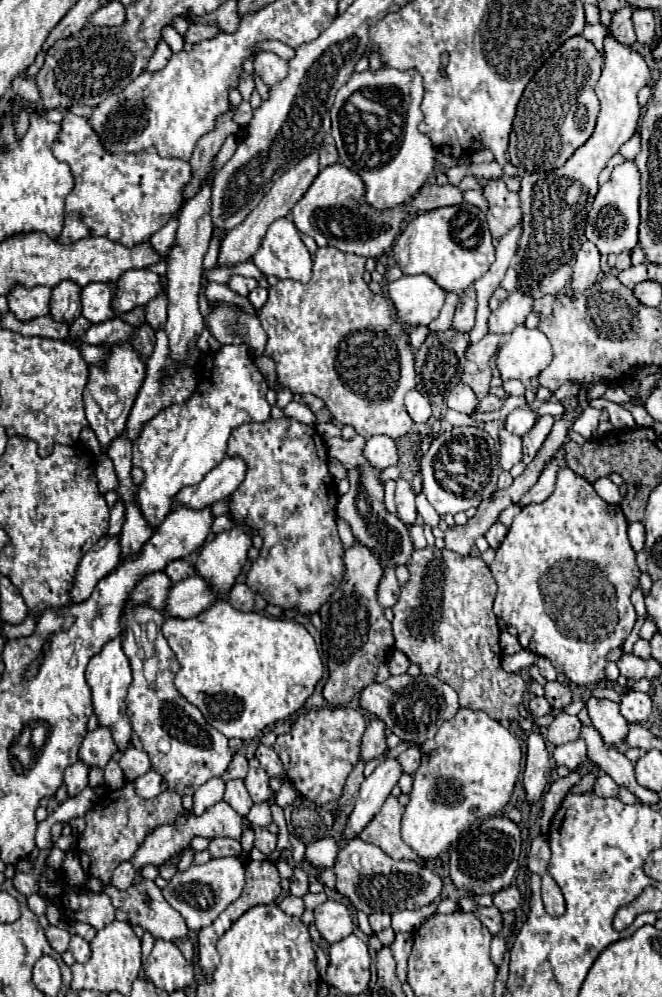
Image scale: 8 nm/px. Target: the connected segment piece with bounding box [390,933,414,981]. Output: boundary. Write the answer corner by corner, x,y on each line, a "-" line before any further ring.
398,933
396,935
396,941
390,945
390,951
396,959
396,973
398,973
398,979
400,981
406,981
406,959
412,951
412,941
414,941
414,935
412,933

